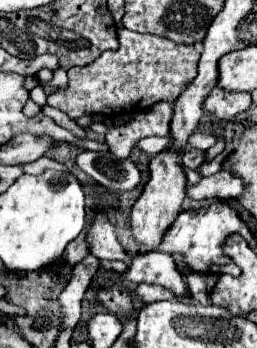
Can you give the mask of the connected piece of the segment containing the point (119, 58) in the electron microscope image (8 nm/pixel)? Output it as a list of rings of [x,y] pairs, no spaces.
[[[129,29],[119,31],[121,47],[117,51],[105,51],[87,67],[73,67],[69,73],[67,91],[53,91],[47,103],[59,111],[65,111],[71,119],[83,115],[123,115],[139,113],[159,101],[175,101],[183,87],[195,79],[199,49],[195,45],[175,45],[167,39],[141,35]]]

